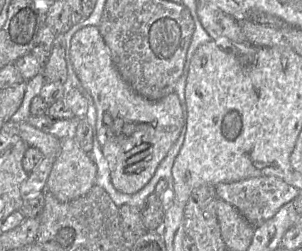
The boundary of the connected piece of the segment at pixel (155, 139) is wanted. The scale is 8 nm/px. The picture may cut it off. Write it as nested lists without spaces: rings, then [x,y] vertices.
[[[86,26],[78,30],[71,42],[70,60],[81,85],[93,99],[96,111],[96,135],[109,166],[114,188],[123,194],[132,195],[140,191],[154,176],[157,167],[180,136],[183,125],[183,109],[175,92],[158,101],[149,101],[138,95],[121,77],[115,67],[110,50],[97,26]]]

